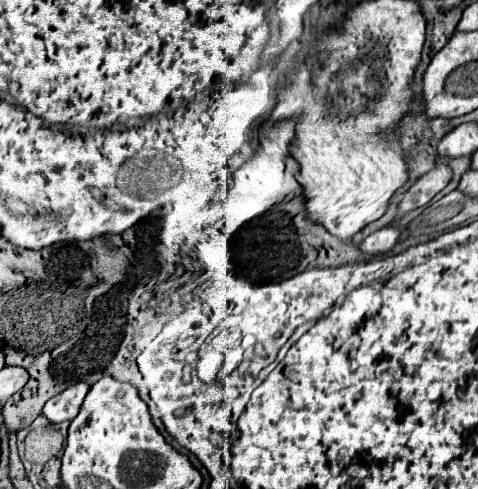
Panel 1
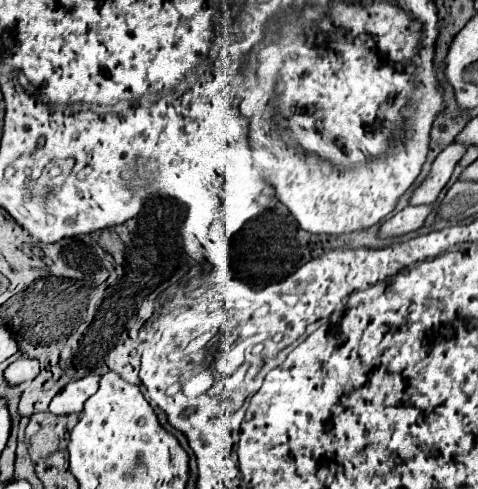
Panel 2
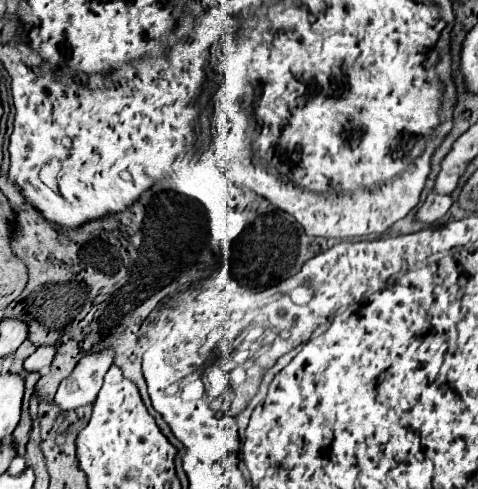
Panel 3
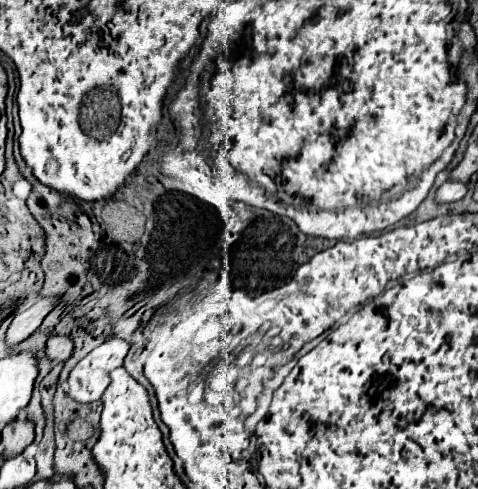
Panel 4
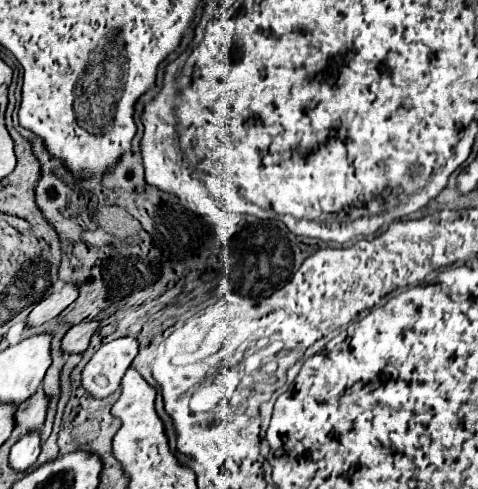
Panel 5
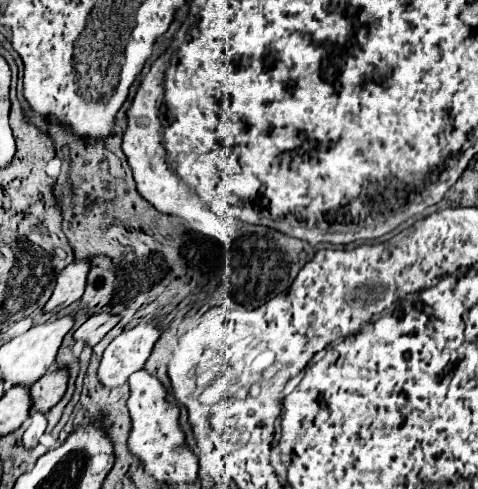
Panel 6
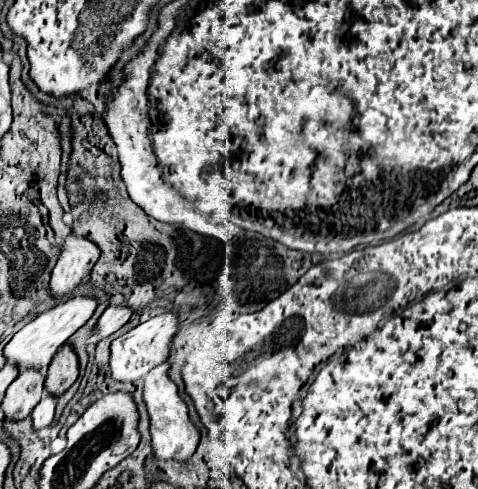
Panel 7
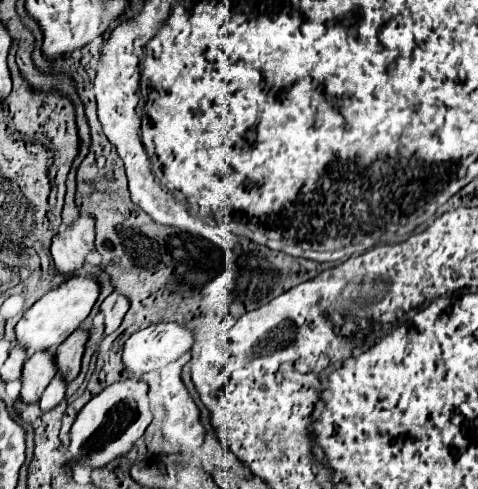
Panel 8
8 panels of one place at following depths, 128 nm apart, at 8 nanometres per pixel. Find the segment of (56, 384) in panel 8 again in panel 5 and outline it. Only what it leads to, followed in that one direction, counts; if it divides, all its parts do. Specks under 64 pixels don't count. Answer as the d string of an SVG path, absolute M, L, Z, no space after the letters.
M40 430L24 434L10 450L10 464L18 472L26 472L40 454Z

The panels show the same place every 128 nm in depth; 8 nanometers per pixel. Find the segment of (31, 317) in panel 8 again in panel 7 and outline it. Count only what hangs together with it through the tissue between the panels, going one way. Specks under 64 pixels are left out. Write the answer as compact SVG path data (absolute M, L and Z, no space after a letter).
M72 296L72 298L66 298L64 302L58 302L50 310L46 310L46 312L38 314L36 318L32 318L22 330L18 330L12 336L12 340L4 348L6 360L12 360L14 364L18 364L20 370L24 370L24 368L40 368L40 370L46 370L48 364L50 364L50 360L54 358L56 350L80 326L84 326L92 318L96 306L98 306L98 300L92 298L92 296Z

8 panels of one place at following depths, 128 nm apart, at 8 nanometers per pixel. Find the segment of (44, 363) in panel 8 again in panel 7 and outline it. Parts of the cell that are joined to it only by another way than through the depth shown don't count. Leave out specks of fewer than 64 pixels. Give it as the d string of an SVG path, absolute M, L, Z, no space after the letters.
M26 368L18 374L18 378L8 386L2 402L6 418L22 420L24 416L30 416L44 394L44 378L46 376L34 368Z

